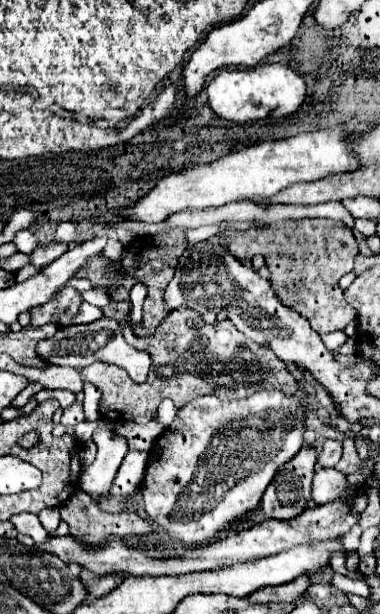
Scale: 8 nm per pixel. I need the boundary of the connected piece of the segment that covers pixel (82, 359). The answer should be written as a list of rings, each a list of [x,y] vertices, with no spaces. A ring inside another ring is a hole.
[[[101,318],[101,320],[89,322],[89,324],[75,324],[75,326],[59,328],[53,338],[39,342],[37,352],[43,358],[47,358],[47,362],[57,364],[57,366],[83,368],[83,366],[89,366],[93,362],[117,364],[117,366],[125,368],[135,382],[143,382],[147,378],[147,372],[151,366],[151,356],[145,350],[137,350],[135,346],[131,346],[123,340],[123,332],[117,332],[115,318]]]

